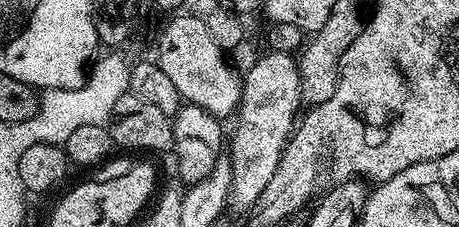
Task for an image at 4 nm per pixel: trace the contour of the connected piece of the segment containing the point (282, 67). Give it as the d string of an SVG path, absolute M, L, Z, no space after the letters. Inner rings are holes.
M270 50L266 54L250 65L249 72L244 72L240 106L235 113L237 128L233 131L232 139L231 136L229 139L232 165L229 201L232 208L234 205L242 211L253 207L264 186L271 181L272 174L278 168L282 149L289 142L303 107L298 60L287 52Z

